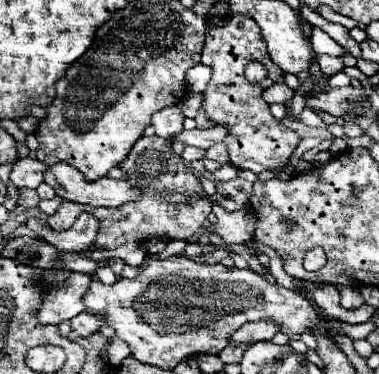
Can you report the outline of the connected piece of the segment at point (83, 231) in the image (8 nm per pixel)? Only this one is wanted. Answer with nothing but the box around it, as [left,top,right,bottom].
[24,213,98,253]

